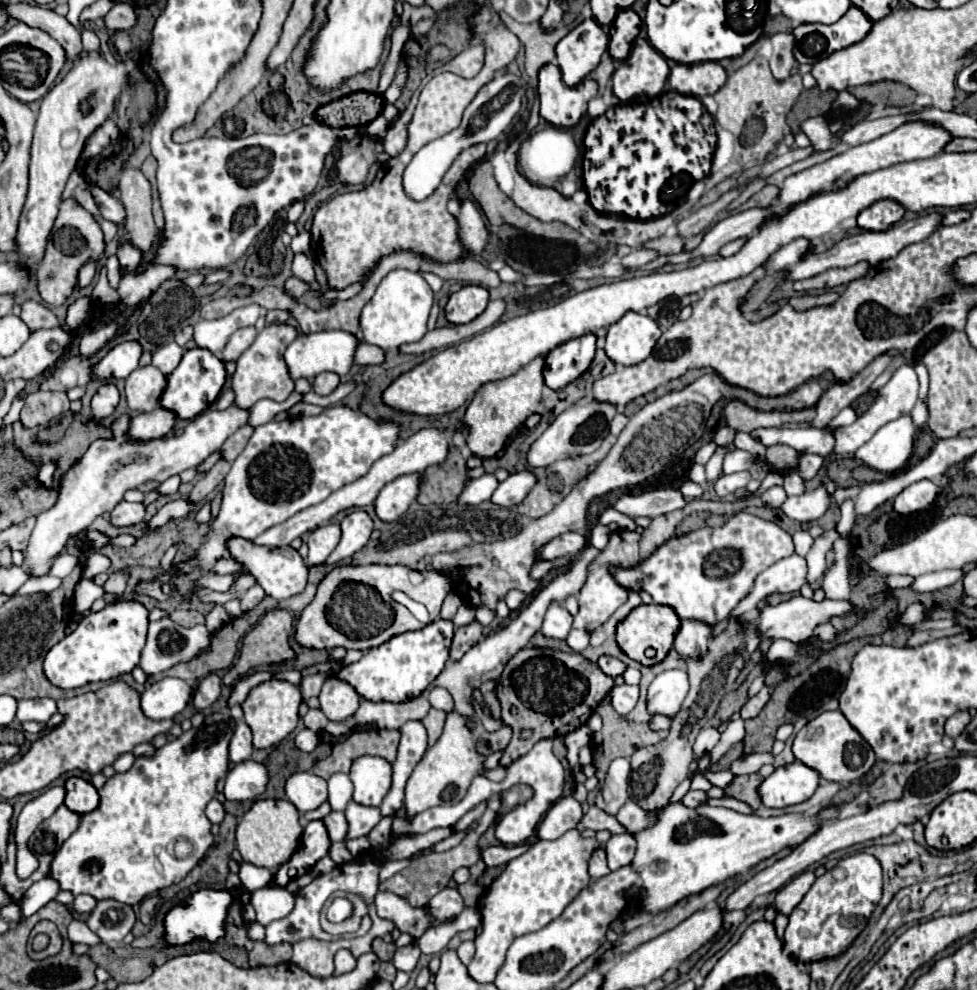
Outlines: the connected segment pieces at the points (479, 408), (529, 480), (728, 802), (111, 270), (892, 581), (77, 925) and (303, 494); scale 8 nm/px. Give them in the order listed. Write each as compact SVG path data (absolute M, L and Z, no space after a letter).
M538 356L530 364L522 366L516 374L480 386L480 390L474 394L470 406L466 408L466 416L464 416L464 424L468 428L466 444L474 456L478 456L478 458L496 456L496 452L506 444L508 436L520 424L524 424L524 420L530 414L534 414L538 410L538 406L542 402L542 388L544 388L542 368L544 368L544 356Z
M532 470L512 472L496 488L496 492L492 494L492 502L498 504L498 506L504 506L504 508L516 506L530 494L530 490L536 486L536 482L538 482L538 478L536 478L536 474Z
M708 798L706 801L707 805L710 806L722 806L726 808L730 808L734 811L744 813L744 814L751 814L753 813L753 810L750 808L750 806L744 802L738 801L734 798Z
M108 256L108 280L110 280L110 286L112 288L118 288L118 280L120 280L120 276L118 276L118 258L116 256Z
M888 576L886 578L886 584L890 586L890 590L894 590L894 588L908 588L908 586L912 586L912 582L914 582L912 576Z
M74 920L68 928L68 938L76 944L86 944L86 946L96 946L100 944L100 936L94 934L82 920Z
M348 406L326 408L320 416L312 416L312 418L300 416L300 418L292 418L292 420L286 418L282 422L272 420L264 426L258 426L254 430L248 446L244 448L244 452L232 462L232 468L226 476L226 484L222 488L222 492L224 492L222 508L220 508L216 522L212 524L214 534L210 534L202 542L196 560L182 562L178 570L182 574L188 574L192 568L210 566L212 562L216 562L218 558L228 554L224 544L230 536L242 536L246 540L254 540L264 530L288 520L296 512L322 502L326 496L330 496L330 492L342 488L342 484L354 482L354 480L358 480L358 476L364 476L368 472L370 464L374 464L374 460L378 460L386 452L394 450L396 442L398 442L398 426L394 422L386 422L386 424L376 422L376 420L360 414L358 410L350 410Z

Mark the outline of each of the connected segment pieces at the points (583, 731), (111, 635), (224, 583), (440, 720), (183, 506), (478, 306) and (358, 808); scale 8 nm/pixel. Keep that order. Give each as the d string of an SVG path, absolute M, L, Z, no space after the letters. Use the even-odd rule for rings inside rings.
M580 726L574 732L568 732L566 736L562 736L562 742L564 742L566 750L568 750L568 762L570 762L574 772L580 770L580 762L578 762L580 748L590 744L590 740L592 740L592 730L588 726Z
M116 600L88 614L72 634L66 634L44 658L44 674L58 688L80 688L88 682L108 682L130 674L146 644L148 610L136 600Z
M237 573L228 575L209 575L199 578L198 581L195 581L194 583L200 587L204 586L205 588L209 588L218 592L226 592L226 590L229 590L237 576Z
M430 710L428 716L426 716L426 730L428 730L428 744L432 746L440 734L442 734L442 728L444 728L444 720L446 720L446 712L442 710Z
M176 500L176 502L168 502L166 506L162 506L148 522L146 522L146 530L156 530L160 526L164 526L168 520L176 520L176 518L186 518L188 514L192 514L196 510L194 504L190 504L188 500Z
M464 286L454 292L446 304L446 318L452 324L466 324L480 316L488 304L488 290L484 286Z
M350 802L346 808L348 816L348 838L366 836L378 822L380 822L380 808L376 806L362 806L358 802Z

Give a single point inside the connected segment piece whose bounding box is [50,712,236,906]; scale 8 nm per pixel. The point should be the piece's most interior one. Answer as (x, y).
(123, 850)

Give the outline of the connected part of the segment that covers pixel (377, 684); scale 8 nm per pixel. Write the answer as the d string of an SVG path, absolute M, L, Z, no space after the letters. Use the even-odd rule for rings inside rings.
M434 620L422 630L392 636L378 648L370 648L362 660L344 666L334 676L348 682L364 700L372 702L406 702L420 696L428 684L442 672L448 660L448 648L454 636L454 624L448 620Z

